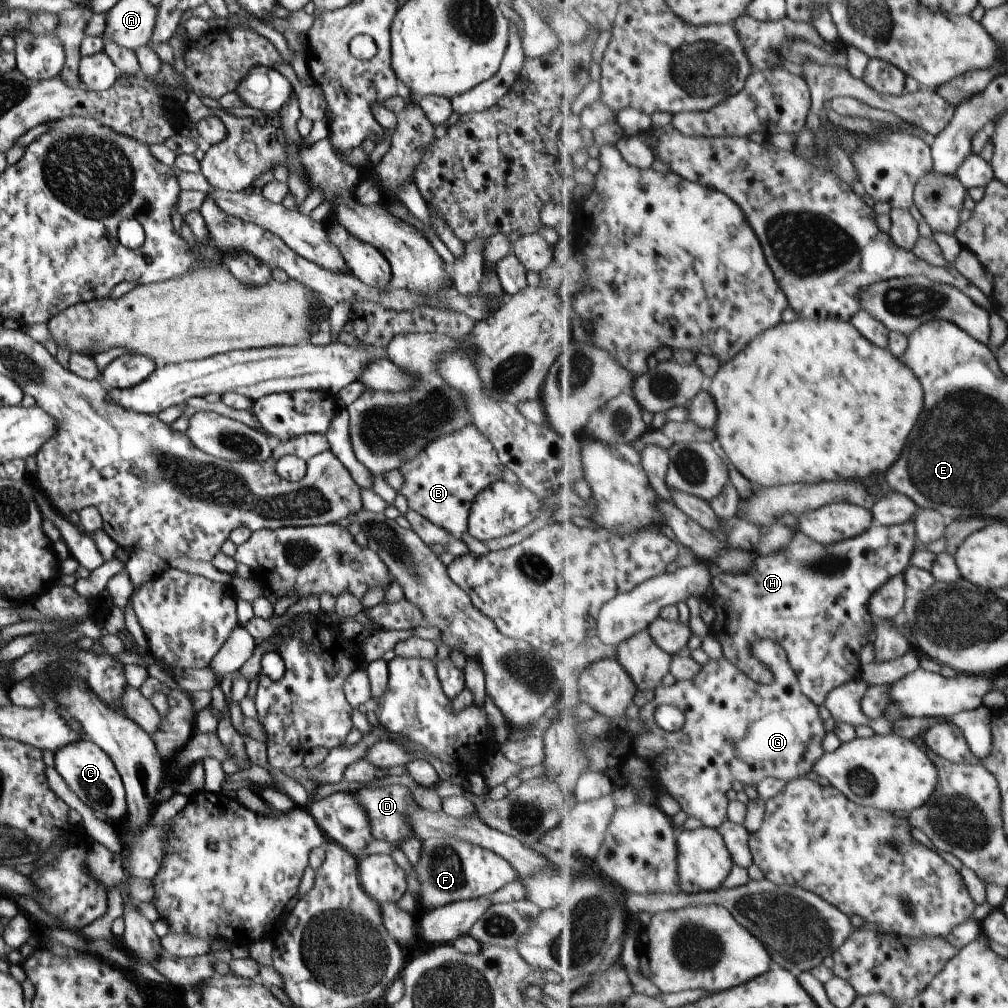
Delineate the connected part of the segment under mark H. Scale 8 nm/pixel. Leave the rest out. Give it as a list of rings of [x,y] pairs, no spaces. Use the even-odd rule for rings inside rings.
[[[913,519],[893,526],[875,523],[859,536],[827,546],[798,532],[781,553],[757,556],[755,566],[746,575],[721,572],[712,580],[716,616],[709,631],[721,644],[723,656],[753,680],[765,685],[773,682],[773,672],[768,665],[764,665],[751,654],[753,642],[763,638],[777,642],[786,650],[787,658],[793,670],[796,670],[804,693],[819,706],[825,705],[829,693],[859,676],[860,652],[875,638],[875,618],[870,610],[872,597],[891,578],[905,574],[911,566],[912,556],[917,550],[915,538],[918,536]]]

